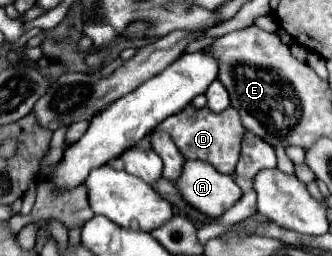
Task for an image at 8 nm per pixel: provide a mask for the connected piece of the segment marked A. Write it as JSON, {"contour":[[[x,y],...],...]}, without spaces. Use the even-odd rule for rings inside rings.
{"contour":[[[185,160],[181,176],[173,184],[181,198],[207,218],[221,216],[241,198],[241,188],[231,176],[199,160]]]}

